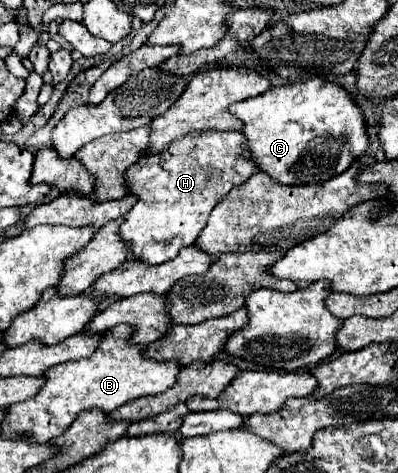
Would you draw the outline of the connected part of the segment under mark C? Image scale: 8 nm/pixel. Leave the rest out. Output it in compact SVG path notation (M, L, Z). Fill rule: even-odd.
M323 77L271 87L257 97L233 103L229 111L245 123L243 135L249 137L259 169L285 185L327 181L343 173L371 145L359 105L341 85Z

